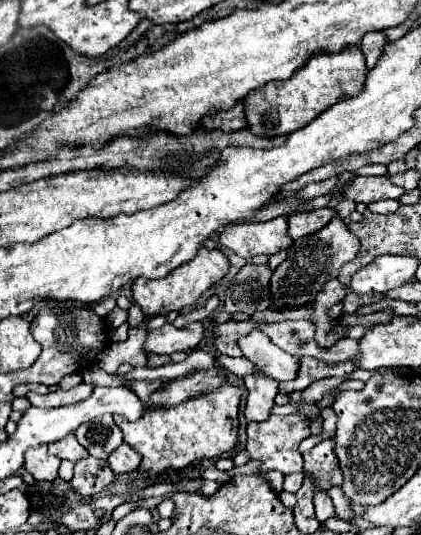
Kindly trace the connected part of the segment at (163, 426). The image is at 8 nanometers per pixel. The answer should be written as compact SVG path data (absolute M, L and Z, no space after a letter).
M158 378L158 380L128 380L124 384L134 394L138 394L138 398L146 406L142 418L138 418L132 424L128 424L124 418L120 418L120 422L116 420L116 424L124 432L124 440L142 456L140 470L148 470L154 474L164 472L168 468L178 470L202 458L216 458L232 450L238 438L238 406L242 392L226 380L212 392L188 398L172 408L152 406L150 396L168 382L170 380L166 378Z

